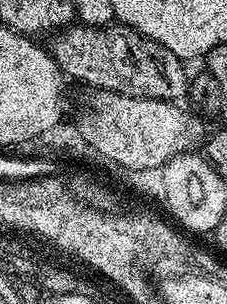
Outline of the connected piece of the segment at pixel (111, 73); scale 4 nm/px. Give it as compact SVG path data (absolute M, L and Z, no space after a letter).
M73 24L55 31L51 38L50 53L60 70L69 79L77 78L78 81L85 82L88 88L109 90L115 94L125 94L131 98L153 98L163 102L176 102L184 93L189 93L190 77L188 78L187 72L184 71L185 63L182 59L174 56L174 52L170 52L170 48L162 48L162 44L144 38L138 31L131 30L126 25L86 26Z

